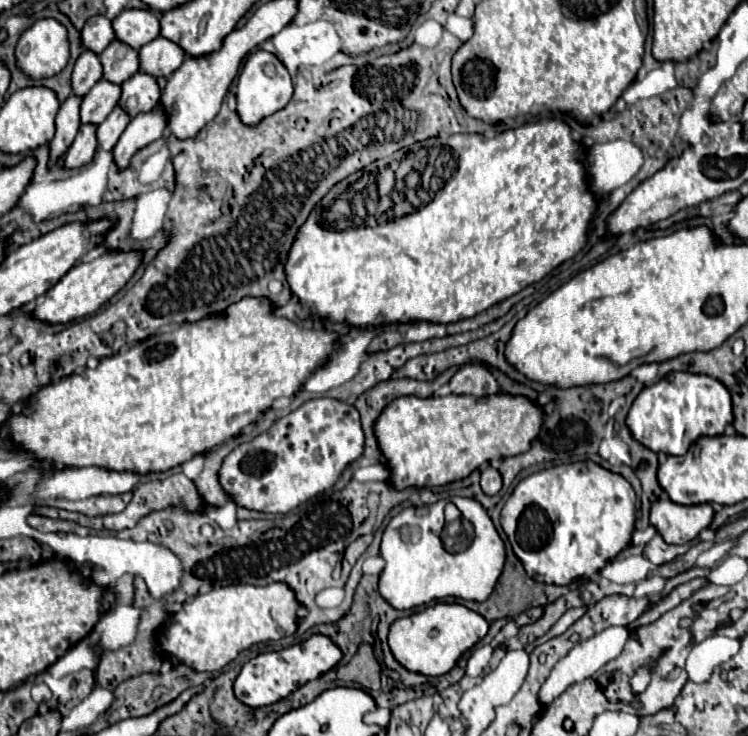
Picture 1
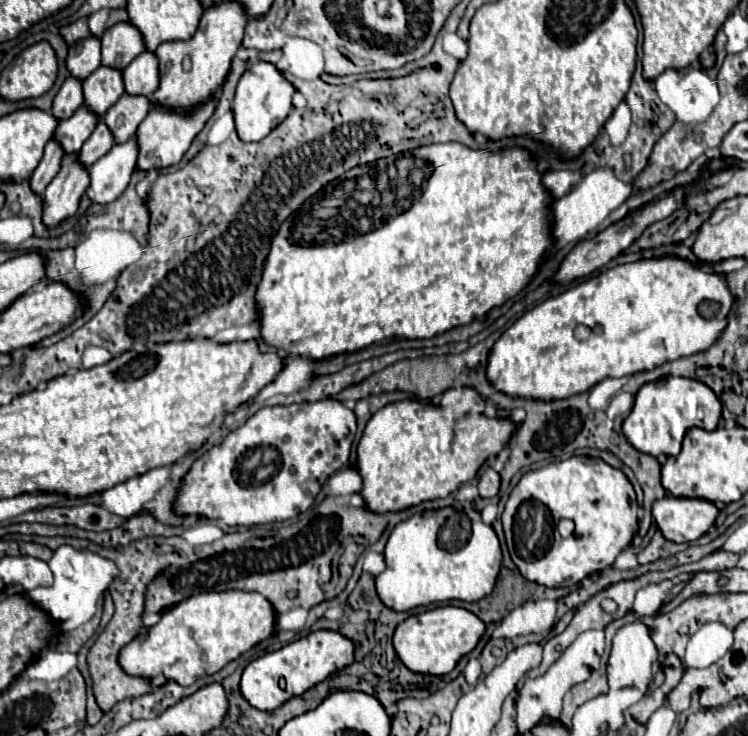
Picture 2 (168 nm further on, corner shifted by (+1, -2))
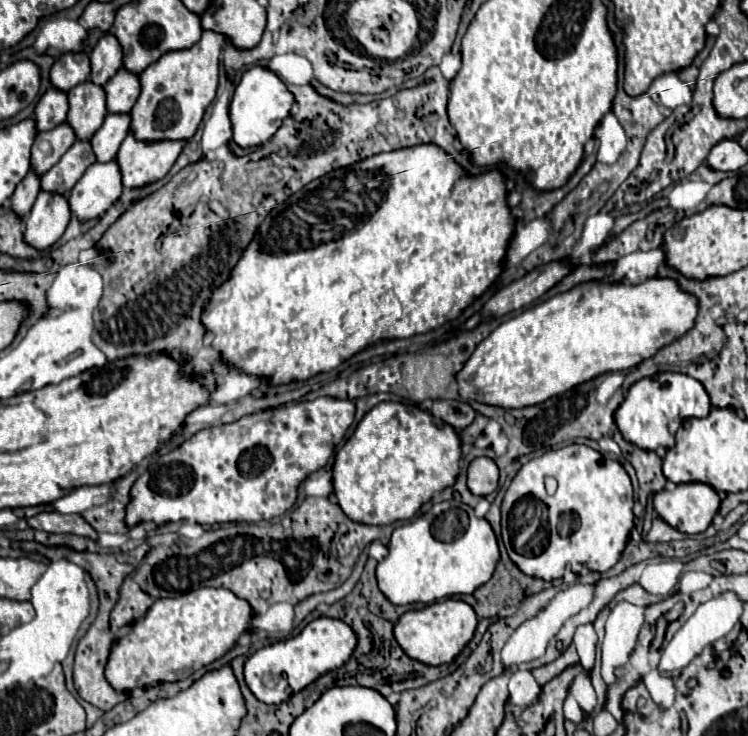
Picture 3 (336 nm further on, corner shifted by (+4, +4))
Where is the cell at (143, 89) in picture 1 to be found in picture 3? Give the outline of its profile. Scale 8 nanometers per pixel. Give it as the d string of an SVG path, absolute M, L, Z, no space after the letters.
M106 115L106 121L98 129L98 133L94 133L94 137L90 139L96 161L100 163L112 161L128 129L130 129L130 115Z

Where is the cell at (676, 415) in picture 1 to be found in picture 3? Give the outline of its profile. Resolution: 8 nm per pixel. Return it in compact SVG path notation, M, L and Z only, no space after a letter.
M658 373L636 381L622 405L614 413L614 421L622 437L640 449L656 451L656 447L674 447L674 433L685 419L706 417L712 409L710 397L704 391L702 383L684 375L684 373Z

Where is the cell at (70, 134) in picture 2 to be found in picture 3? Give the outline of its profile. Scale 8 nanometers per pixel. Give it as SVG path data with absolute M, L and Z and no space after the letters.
M62 123L46 133L38 133L34 139L34 145L32 145L30 169L36 175L50 171L60 161L60 157L70 149L70 145L74 141L76 139L74 139L74 133L68 127L68 123Z

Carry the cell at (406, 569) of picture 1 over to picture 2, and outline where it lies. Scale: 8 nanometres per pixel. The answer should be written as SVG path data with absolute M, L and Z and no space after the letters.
M447 509L427 515L411 515L395 525L385 545L387 569L377 575L377 595L393 611L409 611L421 605L441 601L479 601L493 591L495 579L501 569L501 547L491 525L485 525L475 509L467 511L471 519L471 535L461 553L449 553L439 547L437 531L443 527Z

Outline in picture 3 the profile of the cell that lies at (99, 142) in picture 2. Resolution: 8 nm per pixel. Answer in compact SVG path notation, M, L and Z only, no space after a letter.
M76 141L64 153L62 161L58 161L58 165L54 165L54 169L50 169L50 173L44 173L40 177L40 189L48 191L48 193L66 195L94 161L96 159L94 159L90 143L88 141Z

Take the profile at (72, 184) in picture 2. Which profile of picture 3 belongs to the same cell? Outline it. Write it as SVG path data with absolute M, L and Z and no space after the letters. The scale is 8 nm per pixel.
M40 191L32 211L24 219L24 241L36 251L52 247L70 221L70 207L64 195Z

